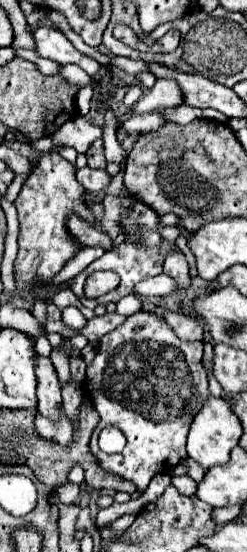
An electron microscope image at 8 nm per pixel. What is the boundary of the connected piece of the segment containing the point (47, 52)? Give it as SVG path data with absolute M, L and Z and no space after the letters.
M39 25L35 29L35 43L37 43L37 53L45 59L57 61L57 63L75 63L79 65L87 75L97 75L103 65L97 63L95 59L83 55L73 47L73 43L55 27Z

